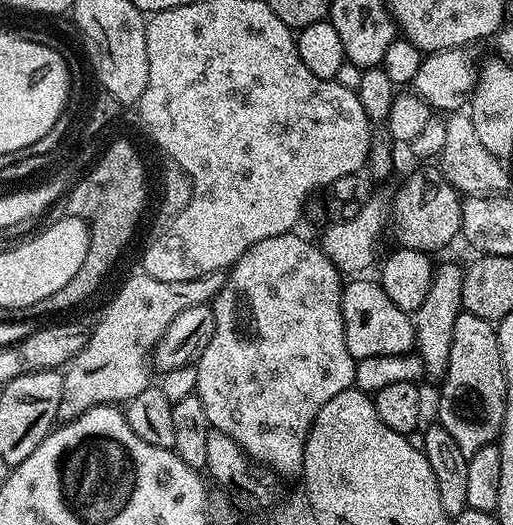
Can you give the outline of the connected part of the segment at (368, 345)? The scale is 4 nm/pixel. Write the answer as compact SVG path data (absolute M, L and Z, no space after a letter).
M355 277L343 288L341 313L345 325L345 345L356 361L382 355L406 355L415 346L412 316L393 305L389 293L374 278Z

